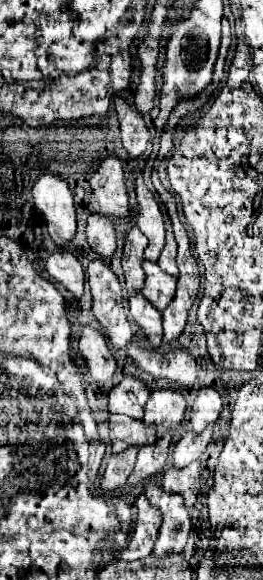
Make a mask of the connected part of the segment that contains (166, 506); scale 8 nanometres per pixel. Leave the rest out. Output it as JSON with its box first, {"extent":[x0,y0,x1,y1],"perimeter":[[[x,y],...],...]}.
{"extent":[145,482,191,556],"perimeter":[[[153,482],[145,484],[145,492],[151,504],[157,506],[163,514],[163,524],[153,552],[157,556],[167,552],[181,552],[191,532],[191,514],[183,502],[183,496],[175,492],[167,492]]]}

